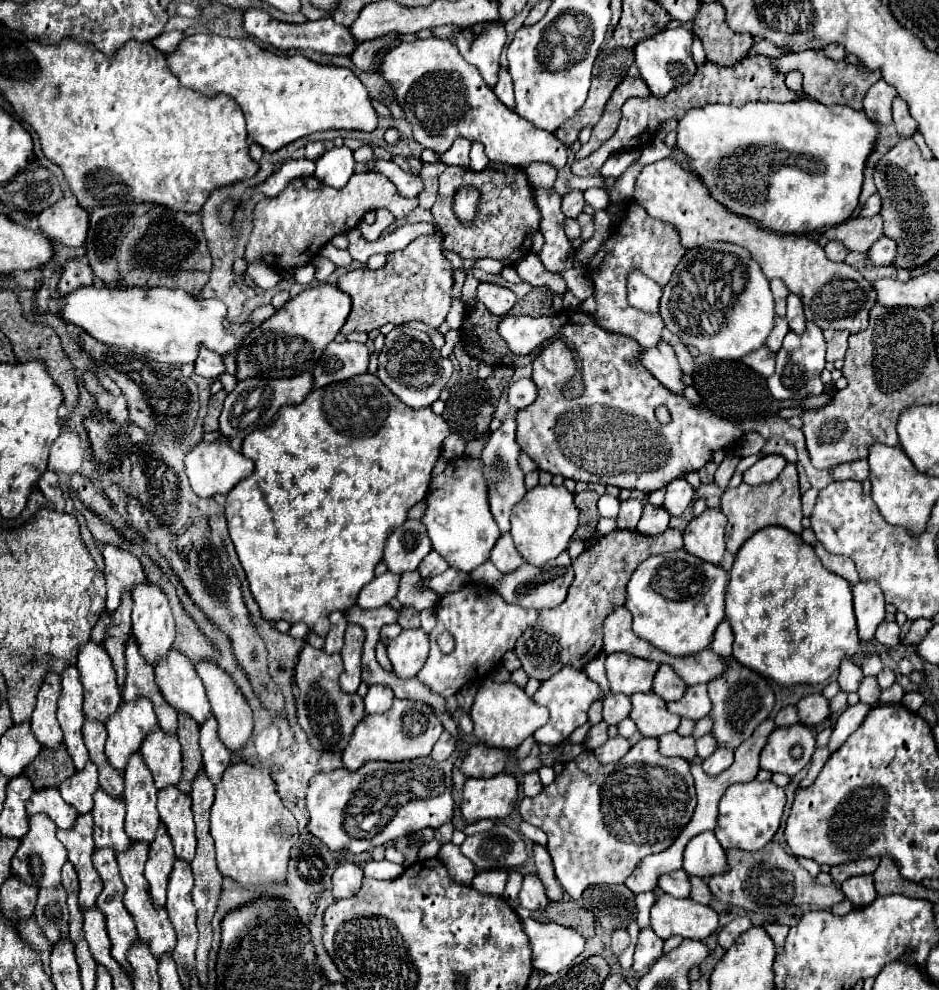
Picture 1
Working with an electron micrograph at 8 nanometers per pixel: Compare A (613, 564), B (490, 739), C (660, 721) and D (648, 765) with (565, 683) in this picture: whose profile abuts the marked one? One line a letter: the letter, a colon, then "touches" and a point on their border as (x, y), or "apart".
A: touches (561, 669)
B: touches (546, 708)
C: apart
D: apart

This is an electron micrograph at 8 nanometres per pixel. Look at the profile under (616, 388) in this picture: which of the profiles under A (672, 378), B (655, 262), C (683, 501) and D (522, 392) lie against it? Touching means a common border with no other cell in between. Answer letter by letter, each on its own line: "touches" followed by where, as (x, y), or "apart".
A: touches (656, 378)
B: touches (615, 332)
C: touches (673, 480)
D: touches (529, 404)

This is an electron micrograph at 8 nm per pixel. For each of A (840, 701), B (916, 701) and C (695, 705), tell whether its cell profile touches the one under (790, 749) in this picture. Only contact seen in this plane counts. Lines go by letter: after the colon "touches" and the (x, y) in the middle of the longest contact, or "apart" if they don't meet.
A: apart
B: apart
C: apart

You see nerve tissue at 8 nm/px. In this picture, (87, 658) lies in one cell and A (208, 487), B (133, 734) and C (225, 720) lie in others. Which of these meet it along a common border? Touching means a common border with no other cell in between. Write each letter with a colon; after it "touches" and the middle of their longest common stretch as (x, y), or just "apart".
A: apart
B: touches (113, 712)
C: apart

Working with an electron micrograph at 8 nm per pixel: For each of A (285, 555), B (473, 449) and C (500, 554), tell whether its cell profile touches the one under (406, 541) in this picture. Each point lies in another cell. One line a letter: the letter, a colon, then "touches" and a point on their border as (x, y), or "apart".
A: touches (389, 536)
B: apart
C: apart

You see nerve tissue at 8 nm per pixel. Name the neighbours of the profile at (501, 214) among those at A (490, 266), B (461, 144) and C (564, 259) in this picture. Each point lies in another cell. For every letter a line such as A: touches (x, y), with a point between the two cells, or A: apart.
A: touches (491, 258)
B: touches (458, 166)
C: touches (538, 208)

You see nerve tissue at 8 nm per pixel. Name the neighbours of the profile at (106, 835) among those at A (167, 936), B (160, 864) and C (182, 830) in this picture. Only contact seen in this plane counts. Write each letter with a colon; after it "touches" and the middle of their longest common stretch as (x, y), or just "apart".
A: touches (124, 851)
B: apart
C: apart

